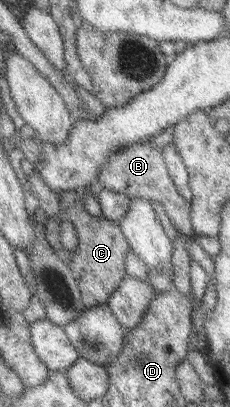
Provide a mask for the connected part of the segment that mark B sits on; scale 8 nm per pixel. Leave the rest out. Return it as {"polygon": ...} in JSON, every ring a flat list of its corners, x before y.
{"polygon":[[148,142,128,145,124,150,117,150,106,157,98,169,92,187,117,192,130,198,146,198,160,202,180,236,196,237,191,223,191,204,177,191,168,174,161,150]]}

